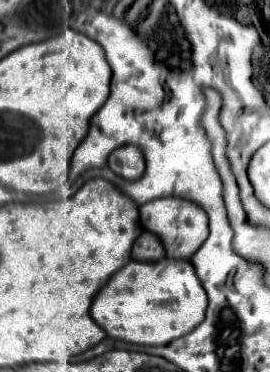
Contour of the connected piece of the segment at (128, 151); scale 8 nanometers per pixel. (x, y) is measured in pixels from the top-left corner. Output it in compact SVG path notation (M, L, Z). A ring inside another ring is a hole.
M120 147L118 151L112 151L108 157L108 167L122 179L136 181L144 175L146 163L142 151L138 147Z

